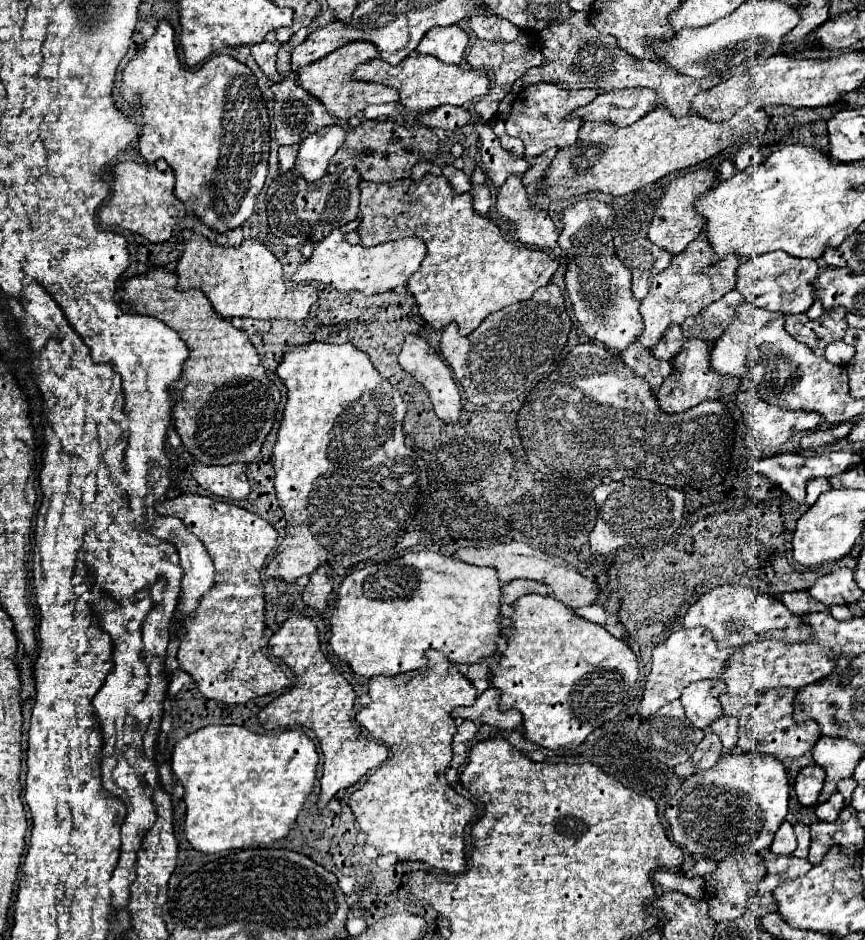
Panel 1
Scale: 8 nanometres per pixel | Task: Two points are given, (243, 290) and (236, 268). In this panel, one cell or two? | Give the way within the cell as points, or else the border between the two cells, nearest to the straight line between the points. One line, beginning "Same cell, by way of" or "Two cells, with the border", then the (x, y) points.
Same cell, by way of (236, 287)

